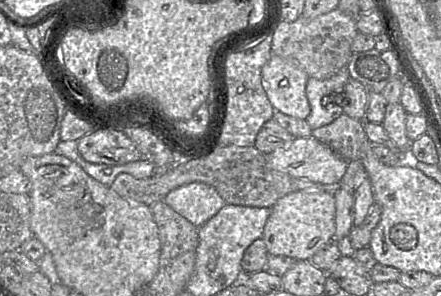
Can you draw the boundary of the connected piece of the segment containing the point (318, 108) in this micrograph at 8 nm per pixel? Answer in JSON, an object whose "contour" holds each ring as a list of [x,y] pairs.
{"contour":[[[344,66],[334,76],[326,80],[309,77],[306,95],[311,113],[306,120],[313,130],[332,123],[344,113],[342,98],[349,79],[348,66]]]}

